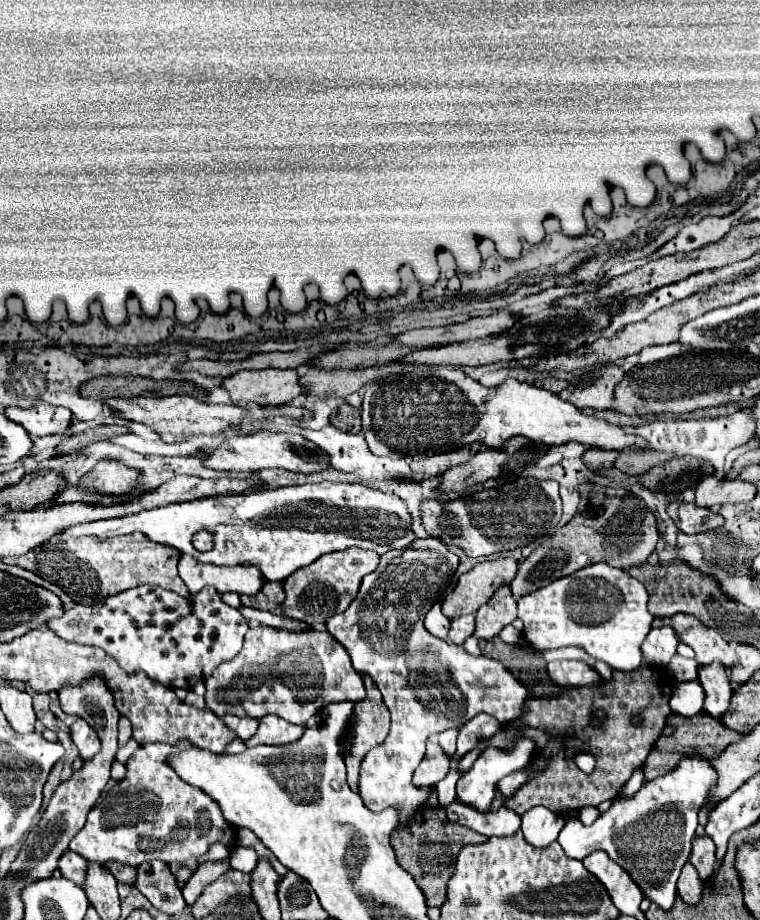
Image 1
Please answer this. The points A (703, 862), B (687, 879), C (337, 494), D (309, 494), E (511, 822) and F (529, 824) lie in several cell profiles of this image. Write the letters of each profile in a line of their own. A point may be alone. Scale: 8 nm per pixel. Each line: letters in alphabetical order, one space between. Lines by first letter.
A
B
C D
E
F

